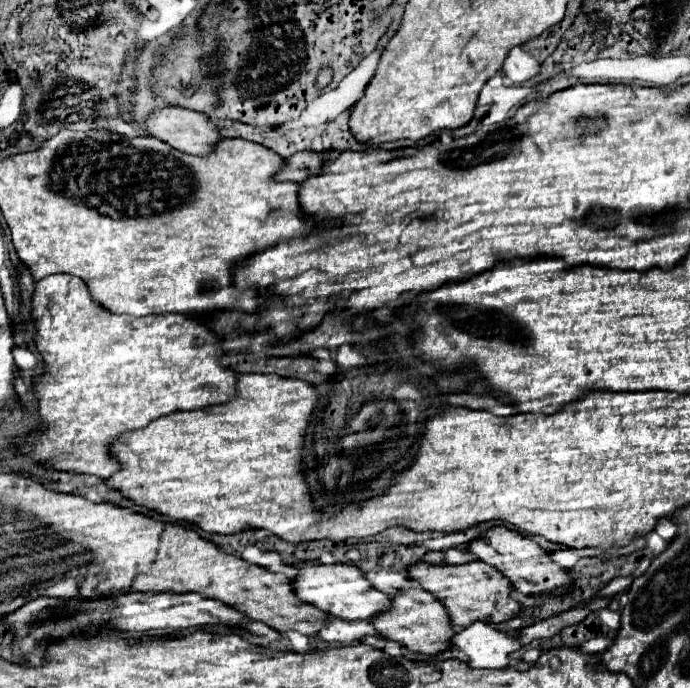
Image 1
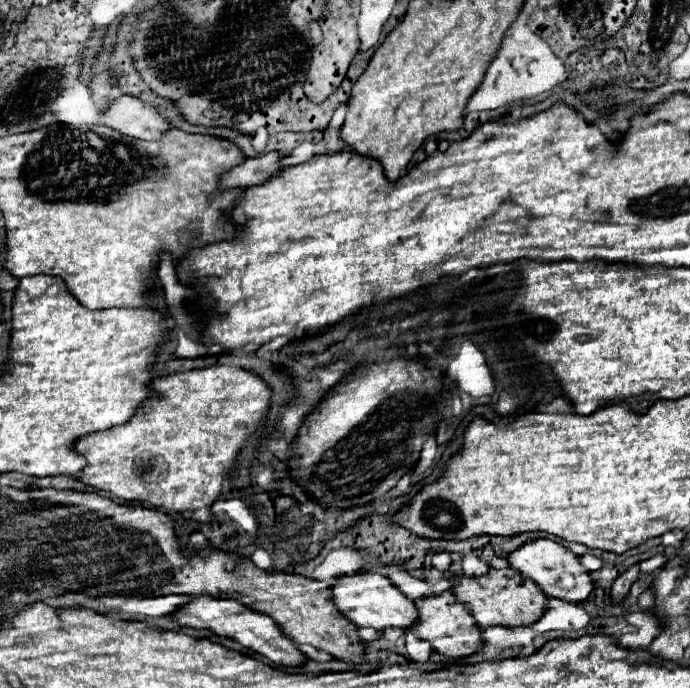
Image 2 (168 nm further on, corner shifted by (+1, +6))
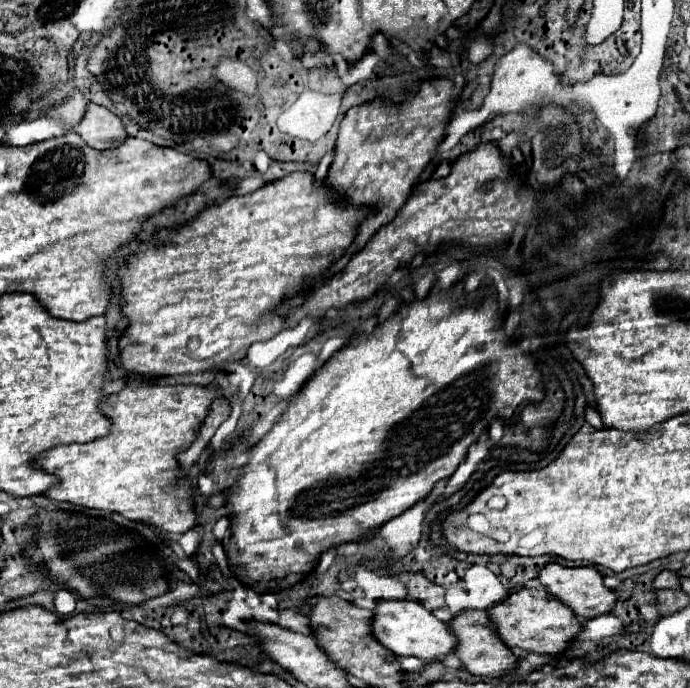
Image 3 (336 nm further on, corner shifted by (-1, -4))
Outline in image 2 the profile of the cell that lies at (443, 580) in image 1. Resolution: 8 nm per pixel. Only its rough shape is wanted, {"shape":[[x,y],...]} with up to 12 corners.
{"shape":[[513,568],[451,578],[481,628],[529,626],[547,596]]}

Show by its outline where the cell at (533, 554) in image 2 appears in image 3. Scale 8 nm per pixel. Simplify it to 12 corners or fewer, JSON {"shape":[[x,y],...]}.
{"shape":[[543,566],[541,584],[581,620],[617,602],[591,568]]}

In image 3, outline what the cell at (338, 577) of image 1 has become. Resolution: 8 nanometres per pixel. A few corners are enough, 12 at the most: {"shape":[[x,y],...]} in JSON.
{"shape":[[413,600],[377,602],[373,634],[395,656],[439,662],[457,638]]}

